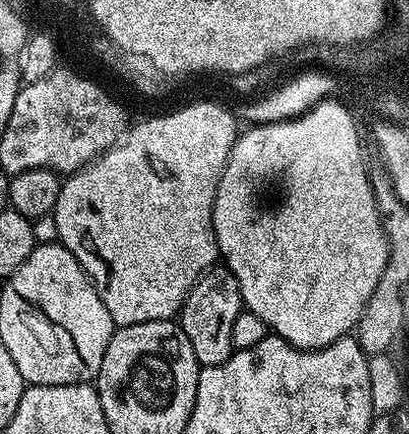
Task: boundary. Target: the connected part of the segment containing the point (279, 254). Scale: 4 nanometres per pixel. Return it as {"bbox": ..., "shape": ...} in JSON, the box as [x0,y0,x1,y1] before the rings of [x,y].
{"bbox":[213,100,390,349],"shape":[[[323,100],[309,112],[292,120],[270,121],[268,124],[254,124],[246,128],[246,133],[244,130],[238,136],[233,144],[233,150],[229,153],[213,204],[213,230],[217,240],[217,251],[220,260],[231,270],[239,283],[244,308],[259,315],[259,319],[263,319],[263,323],[267,323],[267,327],[276,336],[291,343],[296,349],[322,349],[335,339],[352,334],[356,330],[357,321],[364,315],[364,309],[371,299],[372,292],[375,291],[375,285],[379,283],[380,276],[387,267],[390,253],[389,240],[385,236],[380,213],[376,209],[371,183],[368,182],[360,135],[350,113],[350,106],[340,105],[335,100]]]}

